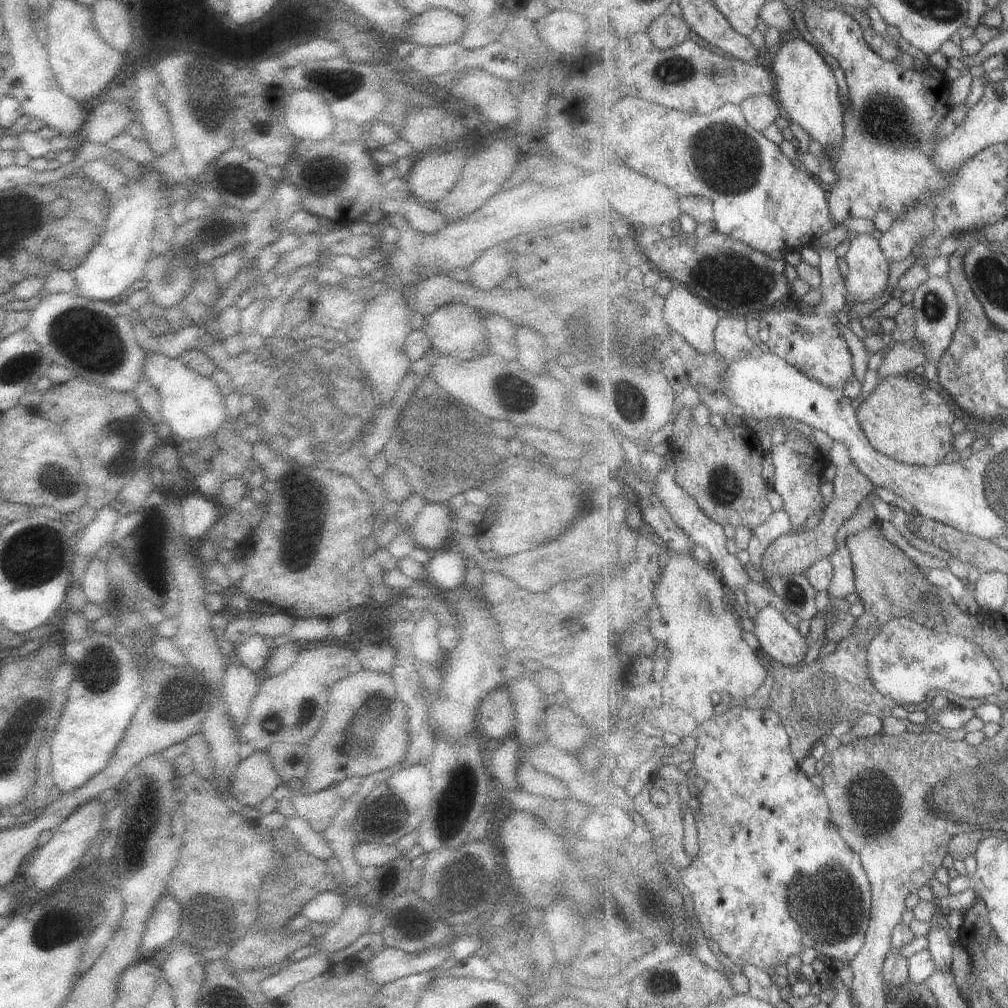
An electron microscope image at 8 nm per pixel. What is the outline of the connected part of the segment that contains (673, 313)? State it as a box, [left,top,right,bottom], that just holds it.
[664,286,723,354]

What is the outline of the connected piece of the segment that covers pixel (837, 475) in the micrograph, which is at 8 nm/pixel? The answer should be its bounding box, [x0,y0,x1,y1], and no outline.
[761,442,874,579]

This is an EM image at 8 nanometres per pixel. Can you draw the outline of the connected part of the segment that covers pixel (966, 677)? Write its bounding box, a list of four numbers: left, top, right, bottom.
[867,618,1003,705]

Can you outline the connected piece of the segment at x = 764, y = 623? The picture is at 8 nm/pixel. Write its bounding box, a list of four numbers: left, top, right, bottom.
[753,602,808,665]

